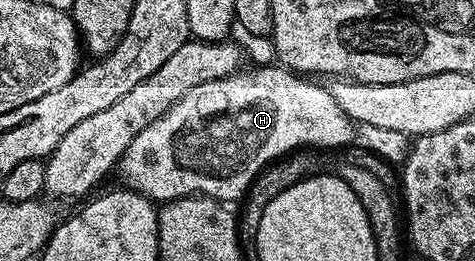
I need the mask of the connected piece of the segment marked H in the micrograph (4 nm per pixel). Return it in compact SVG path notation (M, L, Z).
M281 64L273 65L258 66L255 70L239 69L237 74L226 78L196 84L192 92L180 96L164 116L148 124L148 128L128 144L120 163L122 178L126 181L123 183L158 204L191 196L230 204L233 198L241 199L255 178L275 160L285 159L303 148L349 147L356 138L355 123L342 111L340 104L332 100L329 89L317 86L314 83L317 81L297 76Z

